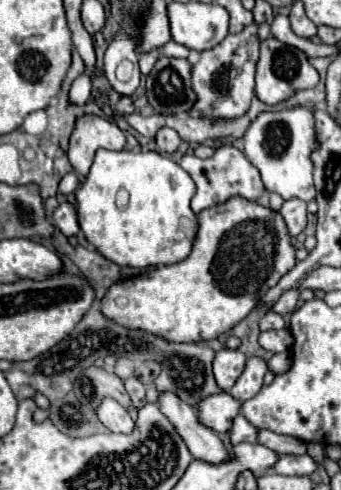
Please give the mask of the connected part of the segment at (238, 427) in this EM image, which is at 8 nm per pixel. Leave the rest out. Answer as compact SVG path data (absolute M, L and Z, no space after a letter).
M238 414L238 416L234 418L232 430L230 430L228 434L230 434L230 442L236 446L236 444L240 444L240 442L256 442L258 430L256 430L242 414Z

